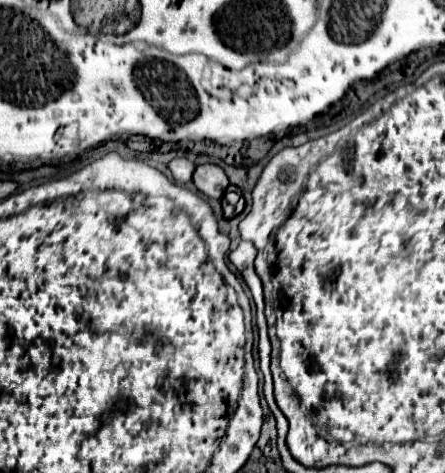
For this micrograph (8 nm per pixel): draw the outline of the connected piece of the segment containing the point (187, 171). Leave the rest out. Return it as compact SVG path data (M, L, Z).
M173 159L171 163L169 163L169 171L173 173L173 179L175 181L179 181L179 183L187 183L187 181L191 181L191 175L193 175L193 171L195 171L195 165L191 163L191 161L187 161L187 159Z

